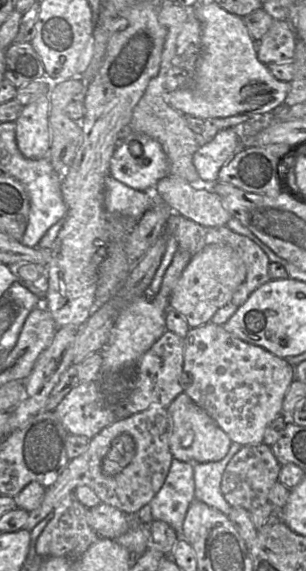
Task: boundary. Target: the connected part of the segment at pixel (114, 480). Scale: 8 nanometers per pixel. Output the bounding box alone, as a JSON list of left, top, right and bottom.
[24,405,174,531]

